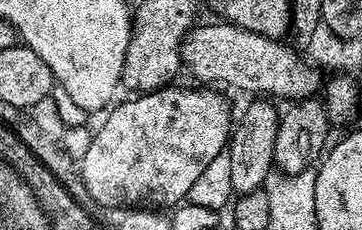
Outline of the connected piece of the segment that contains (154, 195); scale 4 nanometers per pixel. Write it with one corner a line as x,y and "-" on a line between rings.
170,84
162,86
159,90
151,90
148,92
138,93
130,102
125,102
122,106
114,105
108,111
109,119
98,128
93,134
93,139
89,142
89,147
85,150
85,155
79,158
79,169
81,171
81,179
89,193
89,202
95,204
98,202
101,206
113,210
116,206
125,206
124,208
165,208
161,206
176,207
178,204
184,203
191,192
191,184
195,184
195,180
199,180
203,168
207,168
207,164
211,164
211,160
215,160
215,156
226,153
227,143
230,139
231,120
229,122
229,106
225,103
225,98
221,94
216,94
213,88
197,88
201,90
188,90
185,86
177,86
178,84

